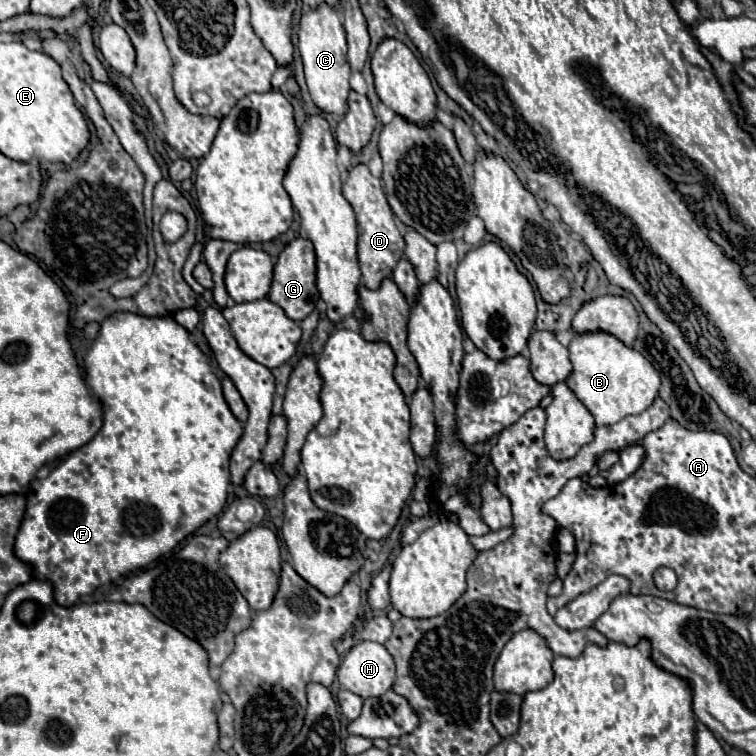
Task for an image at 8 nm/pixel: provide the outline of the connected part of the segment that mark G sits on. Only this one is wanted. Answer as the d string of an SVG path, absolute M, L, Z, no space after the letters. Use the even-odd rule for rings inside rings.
M295 239L291 241L275 263L275 275L269 291L269 299L279 305L293 321L305 319L319 301L319 291L315 287L315 251L311 241Z

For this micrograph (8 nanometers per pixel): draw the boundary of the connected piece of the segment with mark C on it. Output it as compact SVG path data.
M319 5L317 11L305 11L301 15L299 23L299 53L305 69L305 79L307 87L311 93L313 103L323 111L323 113L335 113L335 115L345 115L347 111L347 95L351 91L349 77L351 69L347 63L347 39L345 39L345 29L341 19L337 17L337 11L333 11L329 5Z

